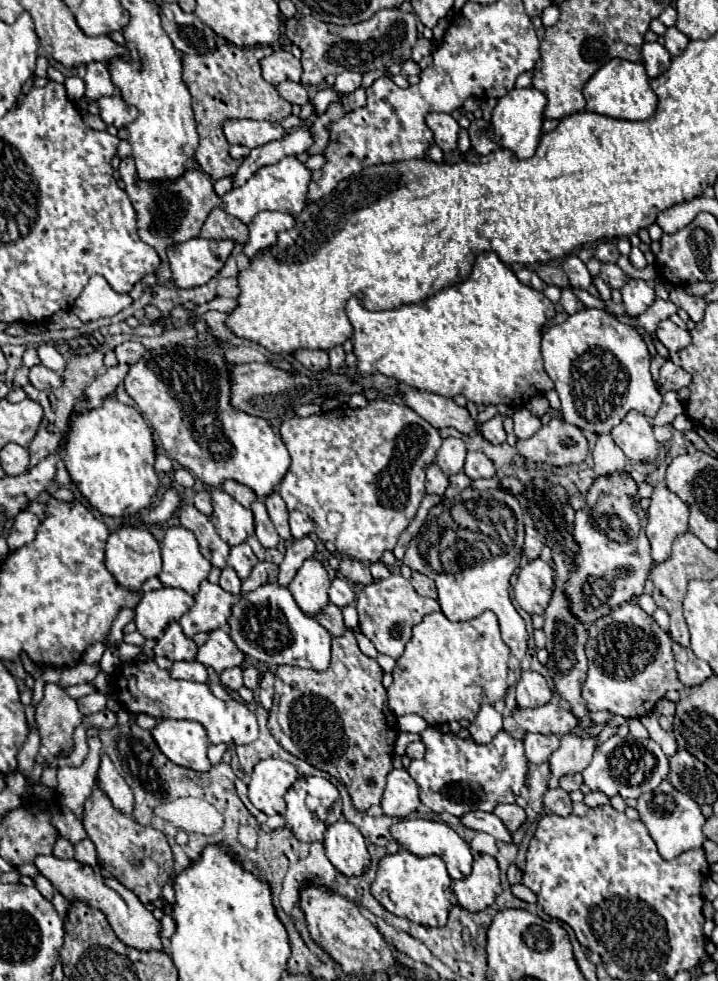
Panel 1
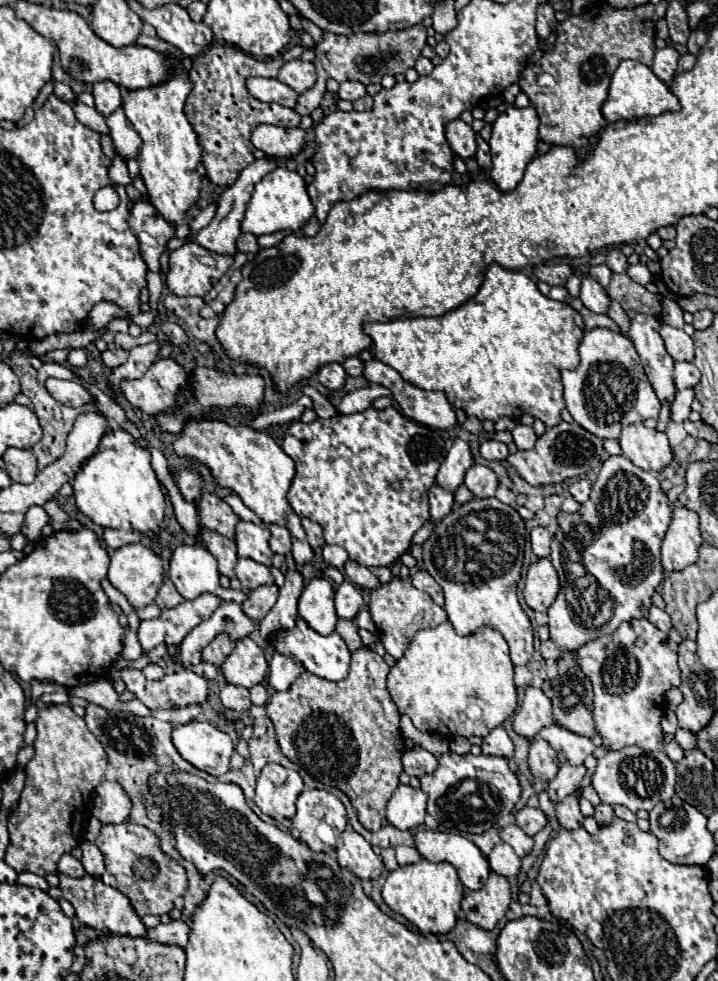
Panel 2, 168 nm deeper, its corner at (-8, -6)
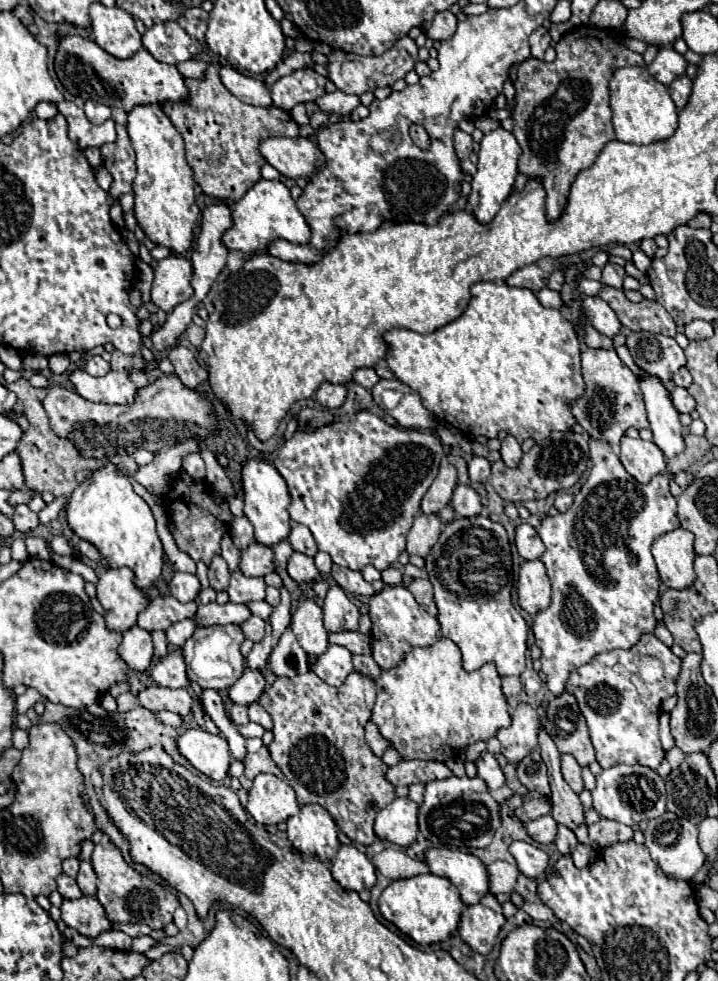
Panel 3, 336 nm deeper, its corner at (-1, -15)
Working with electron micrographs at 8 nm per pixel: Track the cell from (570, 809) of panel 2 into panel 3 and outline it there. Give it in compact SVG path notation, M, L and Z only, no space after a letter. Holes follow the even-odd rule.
M559 826L559 832L557 832L557 840L555 840L555 846L561 854L571 854L577 846L577 838L573 834L573 830L565 828L565 826Z

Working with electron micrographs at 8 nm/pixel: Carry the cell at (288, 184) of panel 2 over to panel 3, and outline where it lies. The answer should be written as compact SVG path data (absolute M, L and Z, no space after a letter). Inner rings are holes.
M259 180L255 182L245 196L231 206L233 226L225 232L225 248L253 256L257 250L265 250L273 240L287 240L291 244L307 244L311 238L311 228L301 216L291 198L289 188L279 180Z

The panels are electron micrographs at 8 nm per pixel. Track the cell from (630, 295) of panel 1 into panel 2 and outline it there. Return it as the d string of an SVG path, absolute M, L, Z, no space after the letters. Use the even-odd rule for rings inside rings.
M636 313L632 317L628 337L632 339L644 371L654 385L656 395L660 401L672 401L676 387L672 383L672 369L674 361L666 353L664 341L660 337L660 321L650 313Z

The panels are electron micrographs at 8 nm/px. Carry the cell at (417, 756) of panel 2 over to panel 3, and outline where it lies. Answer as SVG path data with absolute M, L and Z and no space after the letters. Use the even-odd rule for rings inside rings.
M403 760L395 766L391 766L385 774L385 778L393 784L393 786L409 786L409 784L427 784L431 780L443 780L453 776L453 772L441 762L423 762L423 760Z

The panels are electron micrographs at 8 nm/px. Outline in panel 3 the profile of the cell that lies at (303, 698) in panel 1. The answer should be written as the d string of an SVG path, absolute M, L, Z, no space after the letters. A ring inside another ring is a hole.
M311 670L293 678L275 678L259 700L273 718L271 758L297 792L297 802L321 804L341 832L361 846L375 842L375 816L395 800L395 788L385 780L387 766L365 742L363 726L371 720L373 700L375 682L363 674L351 672L339 688L333 688Z

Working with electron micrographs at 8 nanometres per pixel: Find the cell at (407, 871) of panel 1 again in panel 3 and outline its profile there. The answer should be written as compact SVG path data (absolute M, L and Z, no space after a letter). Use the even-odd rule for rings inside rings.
M423 874L423 876L405 878L405 880L395 880L383 890L383 894L379 898L381 914L389 922L393 922L403 934L413 938L421 946L443 942L449 936L453 936L459 928L463 908L465 908L465 904L459 898L457 886L451 884L447 878L435 876L435 874Z

